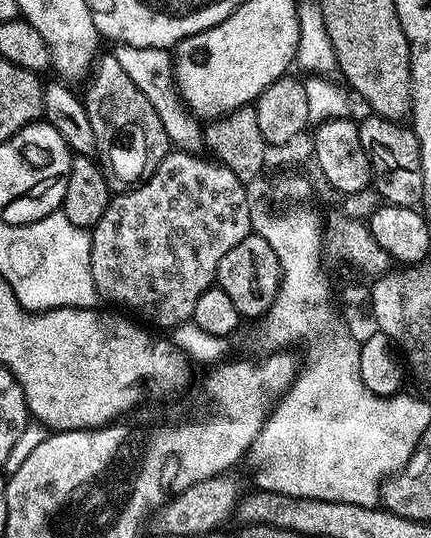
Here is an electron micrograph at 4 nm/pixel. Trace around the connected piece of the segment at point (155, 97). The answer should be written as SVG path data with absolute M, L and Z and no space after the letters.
M119 44L114 51L118 65L130 76L130 81L142 89L146 101L154 105L154 113L158 113L162 126L169 135L173 148L196 153L204 147L204 133L201 122L189 113L176 89L176 76L172 74L172 55L163 47L135 47Z

